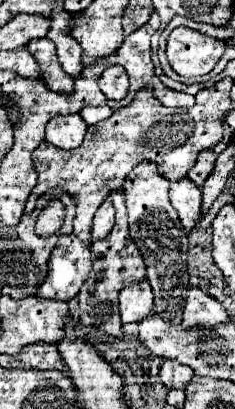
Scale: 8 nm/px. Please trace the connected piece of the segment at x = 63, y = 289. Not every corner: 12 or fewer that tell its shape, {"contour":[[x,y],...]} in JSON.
{"contour":[[61,236],[39,298],[71,300],[91,270],[91,240]]}

